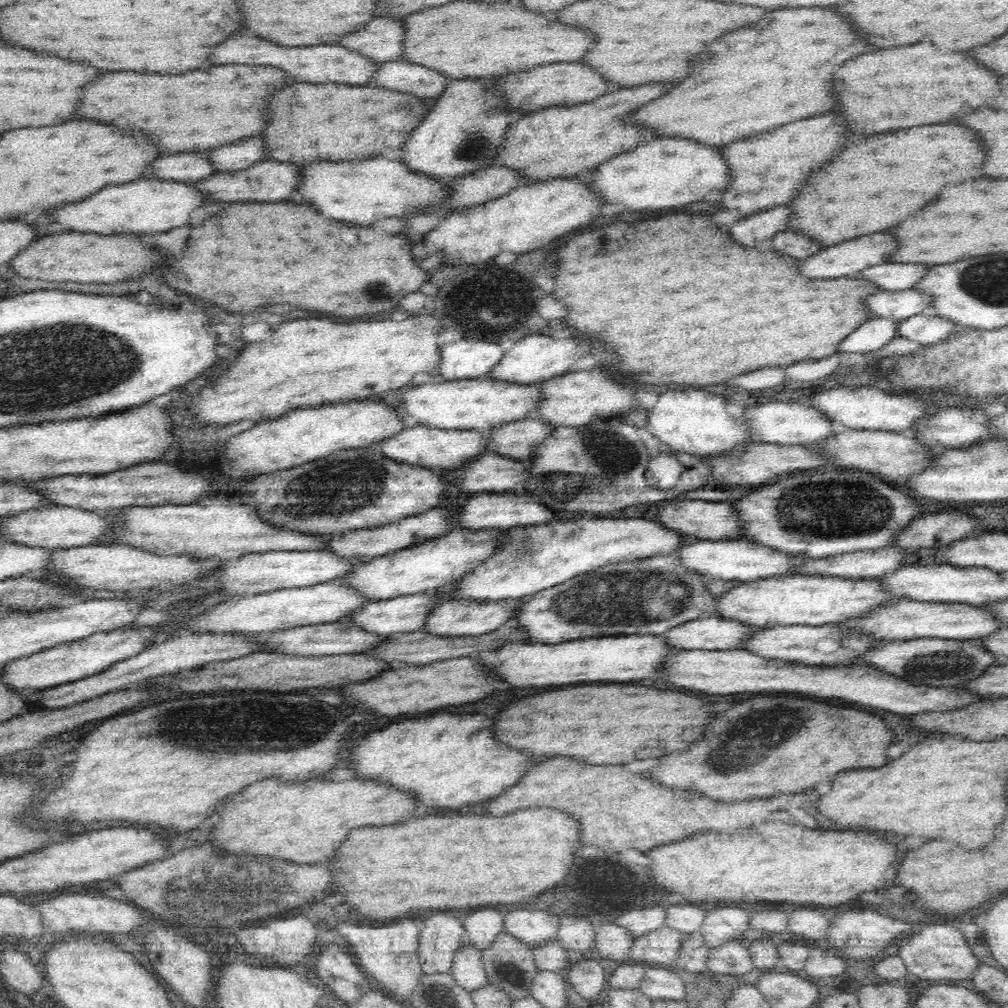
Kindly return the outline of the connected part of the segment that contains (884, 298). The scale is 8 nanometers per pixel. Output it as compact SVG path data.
M918 289L879 290L874 296L868 296L864 300L864 305L870 314L876 317L890 317L902 321L922 312L931 312L932 302L934 302L934 297Z

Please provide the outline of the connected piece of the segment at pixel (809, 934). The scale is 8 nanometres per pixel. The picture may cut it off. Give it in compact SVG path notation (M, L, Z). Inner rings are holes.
M800 908L789 913L788 926L785 934L789 938L804 938L806 940L822 940L830 926L831 916L822 914L820 910Z

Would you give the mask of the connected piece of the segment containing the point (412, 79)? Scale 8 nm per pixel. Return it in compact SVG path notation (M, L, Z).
M408 61L384 62L378 66L376 78L370 80L372 86L402 90L416 94L420 98L436 100L446 88L446 76L424 68L420 64L410 64Z

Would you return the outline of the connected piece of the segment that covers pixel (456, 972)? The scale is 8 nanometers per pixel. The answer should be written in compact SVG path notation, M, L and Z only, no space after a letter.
M466 940L454 952L453 964L449 973L456 984L465 988L469 993L489 983L481 956L481 950L468 944Z

